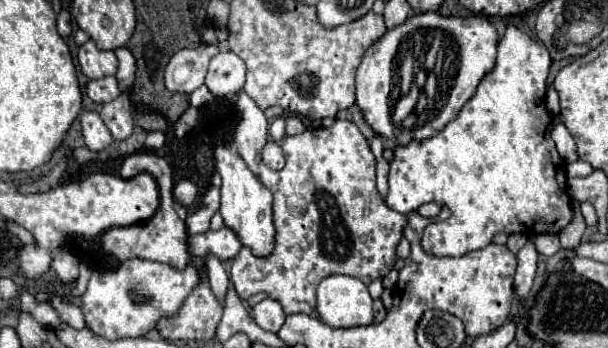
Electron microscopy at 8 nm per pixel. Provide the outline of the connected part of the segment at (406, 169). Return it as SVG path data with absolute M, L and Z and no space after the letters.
M507 27L503 39L497 47L495 69L479 83L475 95L465 103L461 113L449 121L437 135L411 141L409 145L399 145L393 149L395 157L389 161L389 195L385 203L407 215L417 211L423 203L435 201L451 209L451 217L461 225L461 231L451 231L449 245L427 245L423 251L435 257L461 257L471 251L483 249L491 243L493 235L503 233L553 233L559 223L559 231L573 221L571 198L567 193L567 177L563 159L555 151L551 139L551 129L557 123L546 108L546 80L551 67L549 51L533 41L529 35L517 27Z

